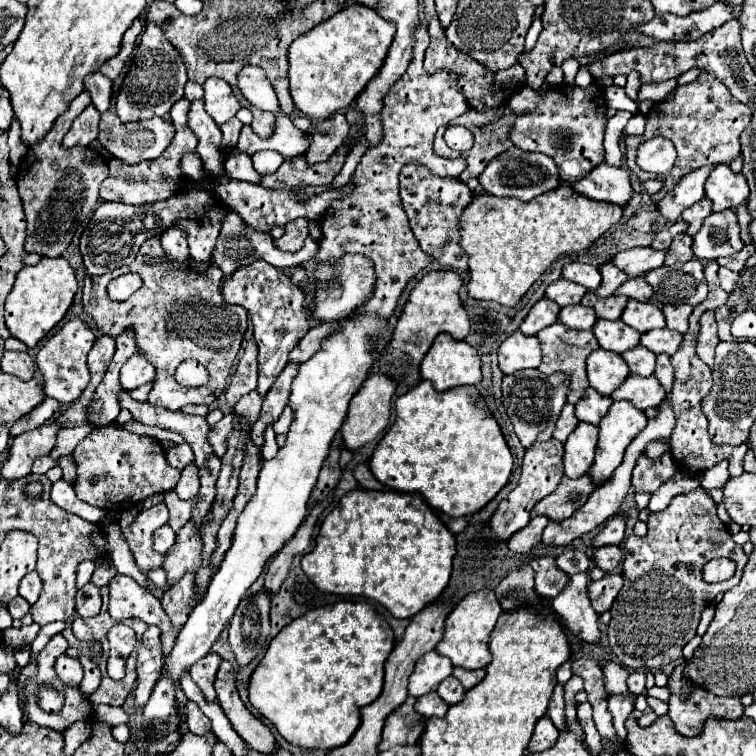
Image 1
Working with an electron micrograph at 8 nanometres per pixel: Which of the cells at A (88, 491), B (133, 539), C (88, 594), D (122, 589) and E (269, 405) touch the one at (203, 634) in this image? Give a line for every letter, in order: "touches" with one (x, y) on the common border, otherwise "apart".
A: apart
B: apart
C: apart
D: touches (173, 643)
E: touches (291, 384)

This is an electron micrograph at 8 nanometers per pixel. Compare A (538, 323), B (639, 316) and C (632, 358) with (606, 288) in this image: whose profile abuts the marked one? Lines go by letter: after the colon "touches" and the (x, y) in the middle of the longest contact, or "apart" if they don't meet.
A: apart
B: apart
C: apart

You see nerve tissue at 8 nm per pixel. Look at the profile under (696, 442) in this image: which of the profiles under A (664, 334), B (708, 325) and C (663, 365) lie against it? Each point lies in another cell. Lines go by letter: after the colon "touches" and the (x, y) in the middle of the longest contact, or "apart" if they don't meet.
A: touches (678, 346)
B: touches (696, 350)
C: touches (673, 373)

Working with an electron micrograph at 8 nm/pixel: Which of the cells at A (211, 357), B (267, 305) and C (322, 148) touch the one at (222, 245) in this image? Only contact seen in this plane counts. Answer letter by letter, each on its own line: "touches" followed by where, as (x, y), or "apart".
A: touches (219, 267)
B: touches (255, 260)
C: apart

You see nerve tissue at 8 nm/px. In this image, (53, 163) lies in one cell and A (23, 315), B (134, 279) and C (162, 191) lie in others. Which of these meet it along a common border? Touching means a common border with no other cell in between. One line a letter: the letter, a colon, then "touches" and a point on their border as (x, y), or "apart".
A: touches (51, 257)
B: apart
C: touches (103, 179)

